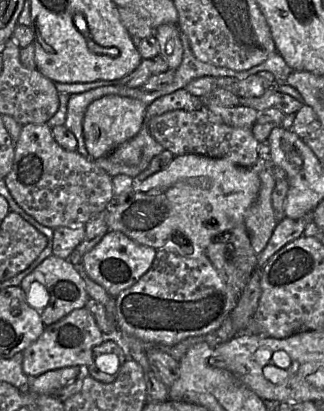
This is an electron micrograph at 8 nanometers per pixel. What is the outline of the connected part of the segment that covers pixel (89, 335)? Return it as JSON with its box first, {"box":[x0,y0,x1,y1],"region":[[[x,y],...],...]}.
{"box":[23,307,107,377],"region":[[[86,307],[75,309],[56,323],[45,327],[43,333],[23,351],[23,371],[29,377],[69,366],[87,366],[93,349],[107,336],[98,327]]]}

